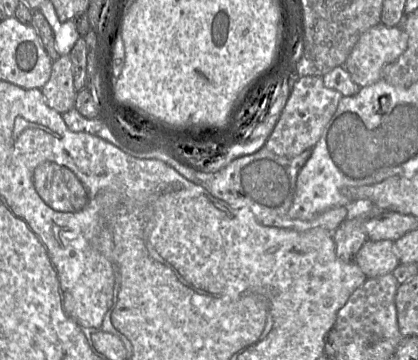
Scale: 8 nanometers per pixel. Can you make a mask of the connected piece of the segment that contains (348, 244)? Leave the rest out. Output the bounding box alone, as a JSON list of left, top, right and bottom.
[333,207,385,262]

